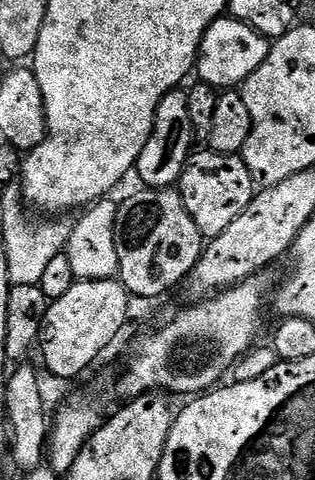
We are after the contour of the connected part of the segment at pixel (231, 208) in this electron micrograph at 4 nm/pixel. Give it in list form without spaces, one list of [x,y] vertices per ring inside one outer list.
[[[197,151],[190,156],[188,165],[181,173],[179,192],[202,238],[212,239],[227,231],[227,227],[231,227],[231,223],[247,211],[255,196],[255,186],[251,171],[247,171],[247,163],[240,155],[204,152]]]

